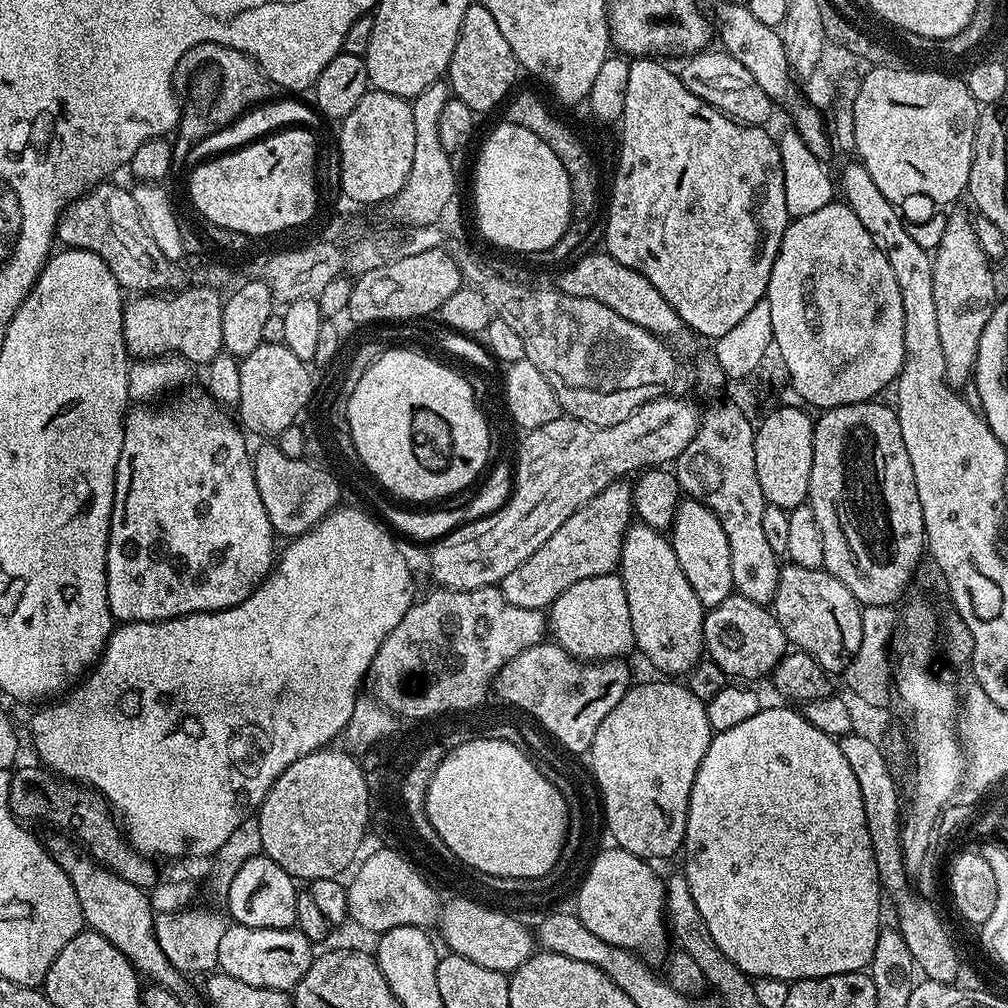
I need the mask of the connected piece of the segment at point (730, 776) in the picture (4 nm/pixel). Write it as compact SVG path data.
M761 707L754 718L747 722L741 722L738 726L733 726L730 730L722 730L713 735L710 746L706 750L706 758L702 758L702 766L698 766L694 786L690 794L690 806L688 807L688 821L686 822L686 834L684 835L684 846L682 857L684 856L684 865L682 871L684 876L690 882L690 894L694 894L694 902L698 906L698 911L702 914L702 919L706 922L706 930L710 930L710 938L750 978L765 976L766 978L778 978L779 980L794 981L805 980L806 978L822 978L823 976L833 976L834 974L846 974L847 972L862 972L871 965L874 958L874 942L878 942L878 934L882 927L880 921L880 896L882 900L882 889L880 887L880 871L874 862L874 846L870 842L870 830L866 830L866 813L862 810L862 793L858 791L858 778L854 778L854 773L850 770L850 765L846 763L846 754L842 754L839 743L833 737L827 736L818 726L814 726L803 714L796 712L792 708L768 708Z

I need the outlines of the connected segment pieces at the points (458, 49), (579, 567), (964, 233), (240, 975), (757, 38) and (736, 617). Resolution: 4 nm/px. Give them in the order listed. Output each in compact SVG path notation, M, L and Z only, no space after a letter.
M479 2L469 3L466 14L462 14L458 42L454 46L454 54L450 58L446 73L446 83L451 95L466 102L466 106L470 106L472 112L483 114L491 108L498 107L500 103L501 107L509 99L516 72L518 73L518 65L514 58L514 50L510 50L490 10L486 10L486 6Z
M617 482L606 486L590 502L586 502L518 570L506 574L506 578L498 586L507 604L523 608L547 609L574 582L582 582L582 578L606 576L617 571L622 554L624 534L634 520L632 504L633 485L628 482Z
M964 212L951 213L942 240L934 251L934 310L938 314L938 339L942 341L942 358L946 362L948 382L953 386L968 384L978 354L979 339L992 308L998 303L996 280L992 277L988 256L978 244L974 223Z
M232 922L227 925L222 942L218 945L217 965L219 971L246 982L246 986L262 986L270 990L288 992L304 977L314 959L313 941L306 938L299 928L293 926L282 930L251 928Z
M743 3L720 4L716 8L716 16L720 19L718 40L720 36L721 42L724 43L721 44L723 51L738 58L738 62L742 62L742 66L746 66L746 70L754 74L754 82L758 82L758 86L766 90L766 94L773 102L786 99L792 92L794 73L788 64L779 31L758 22L758 18L754 18L754 14L750 14L750 10Z
M733 594L726 598L726 602L718 602L718 606L705 611L704 650L707 659L722 666L730 678L756 682L752 680L771 677L789 648L786 634L775 615L765 605L750 602L750 598Z

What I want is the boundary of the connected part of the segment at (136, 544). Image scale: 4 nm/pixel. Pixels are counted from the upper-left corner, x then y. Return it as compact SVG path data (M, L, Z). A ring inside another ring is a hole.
M201 394L197 400L186 401L181 408L152 407L156 406L136 406L127 413L122 438L122 454L118 458L116 467L106 570L108 571L108 601L113 621L126 624L158 622L185 616L191 612L217 612L226 610L230 606L238 606L246 598L250 598L252 591L271 573L274 567L274 553L277 551L276 543L278 543L278 537L272 531L270 518L266 514L266 506L262 506L262 494L258 494L258 482L254 482L253 453L250 448L248 452L248 444L244 441L245 433L241 425L233 417L232 421L228 417L231 415L221 405L204 394Z

